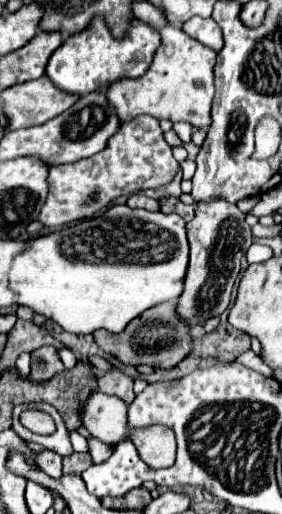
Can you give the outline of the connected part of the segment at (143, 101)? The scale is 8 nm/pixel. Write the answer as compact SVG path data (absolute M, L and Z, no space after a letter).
M166 25L162 31L162 45L154 55L150 69L138 81L118 81L106 89L110 103L116 107L122 123L138 115L152 115L156 119L186 121L194 129L210 127L210 105L214 97L214 61L216 53L196 39L188 37L180 25Z

